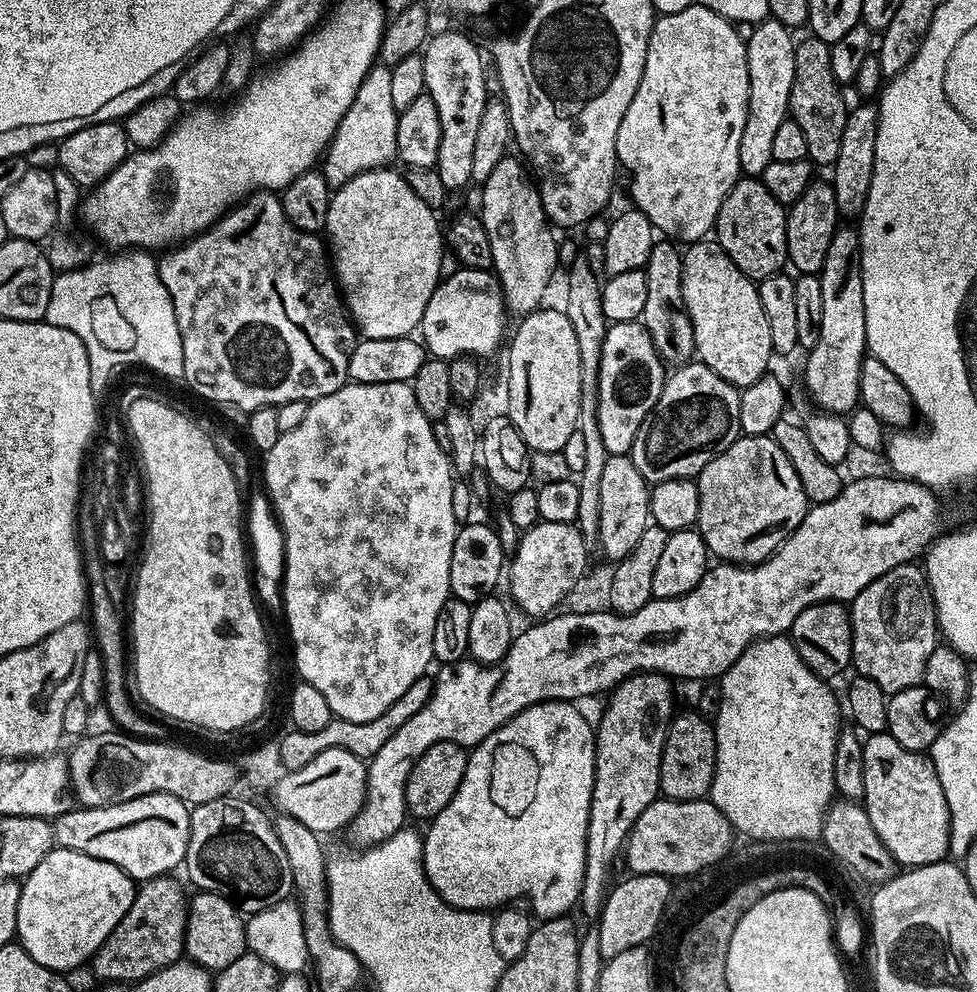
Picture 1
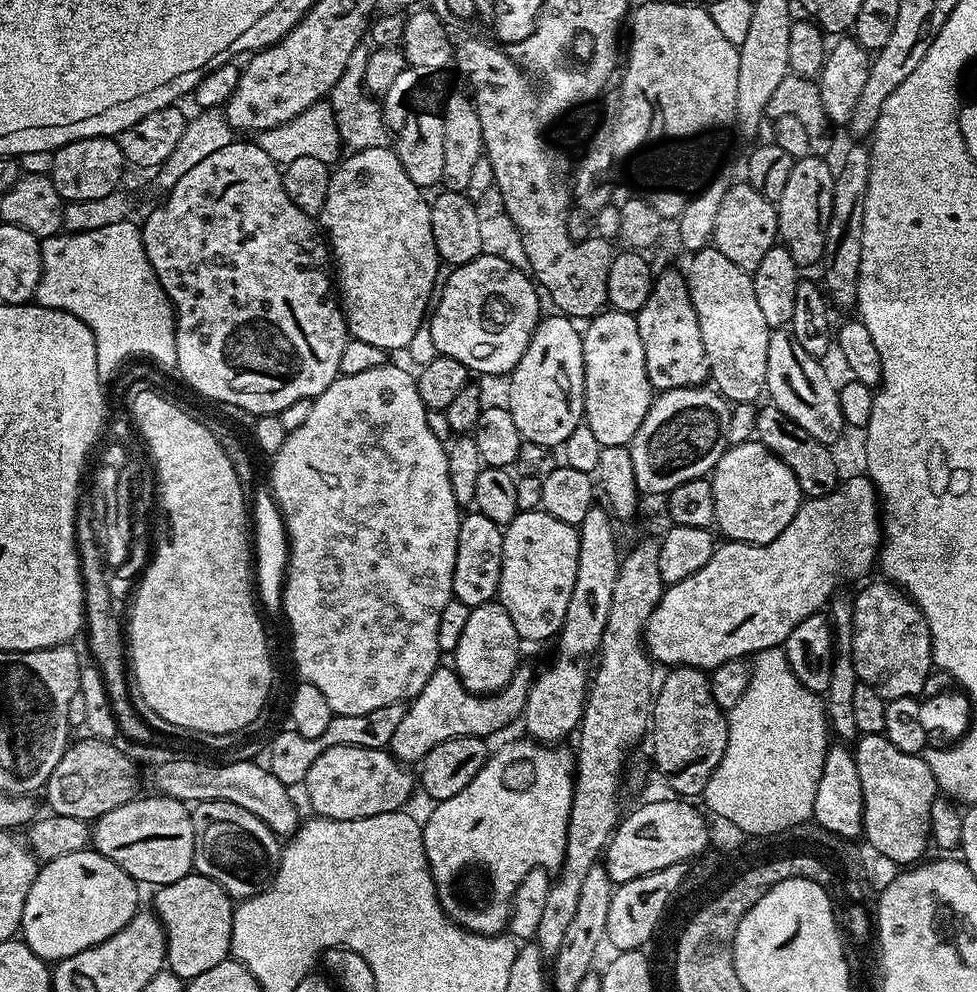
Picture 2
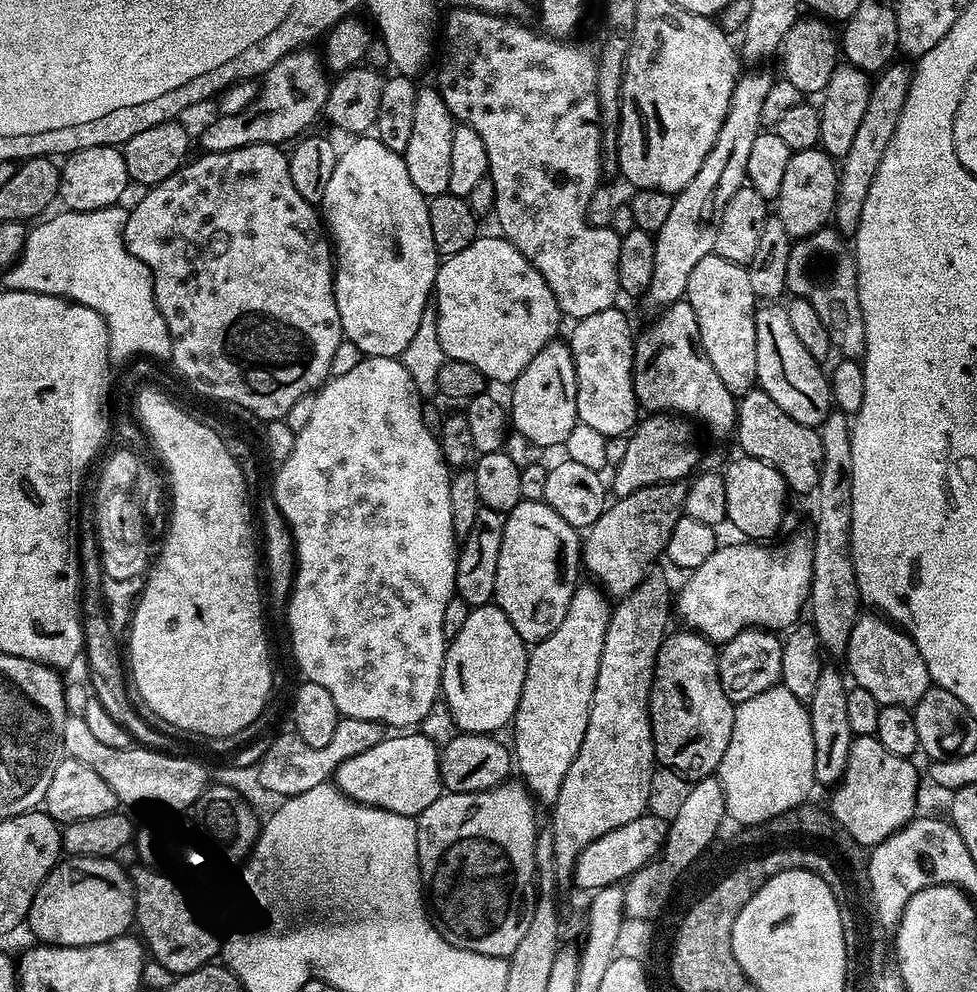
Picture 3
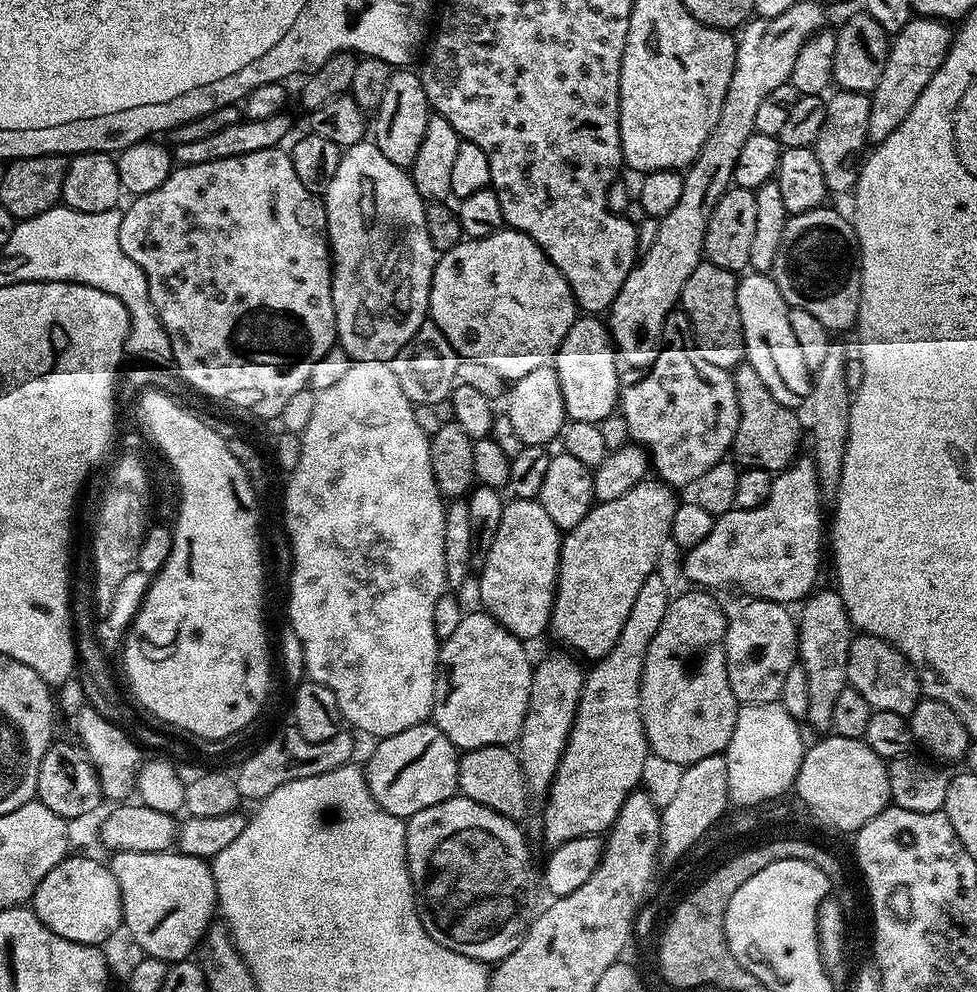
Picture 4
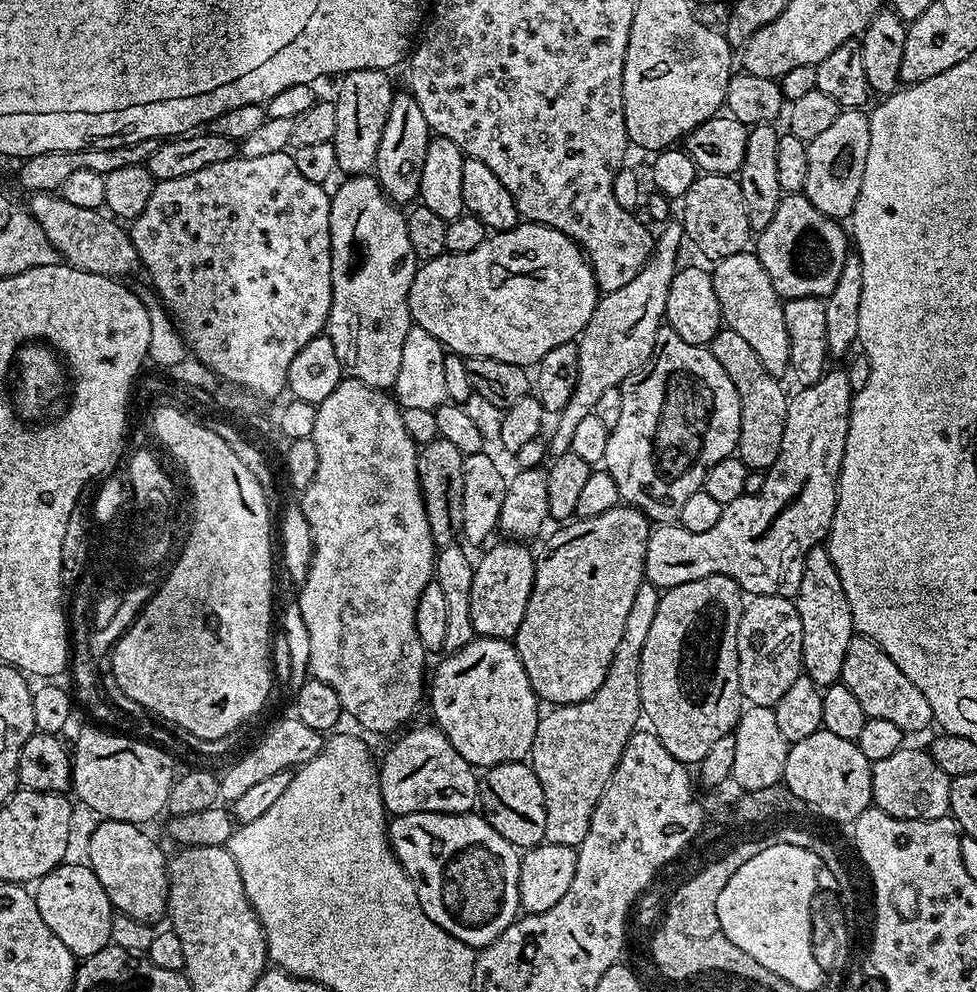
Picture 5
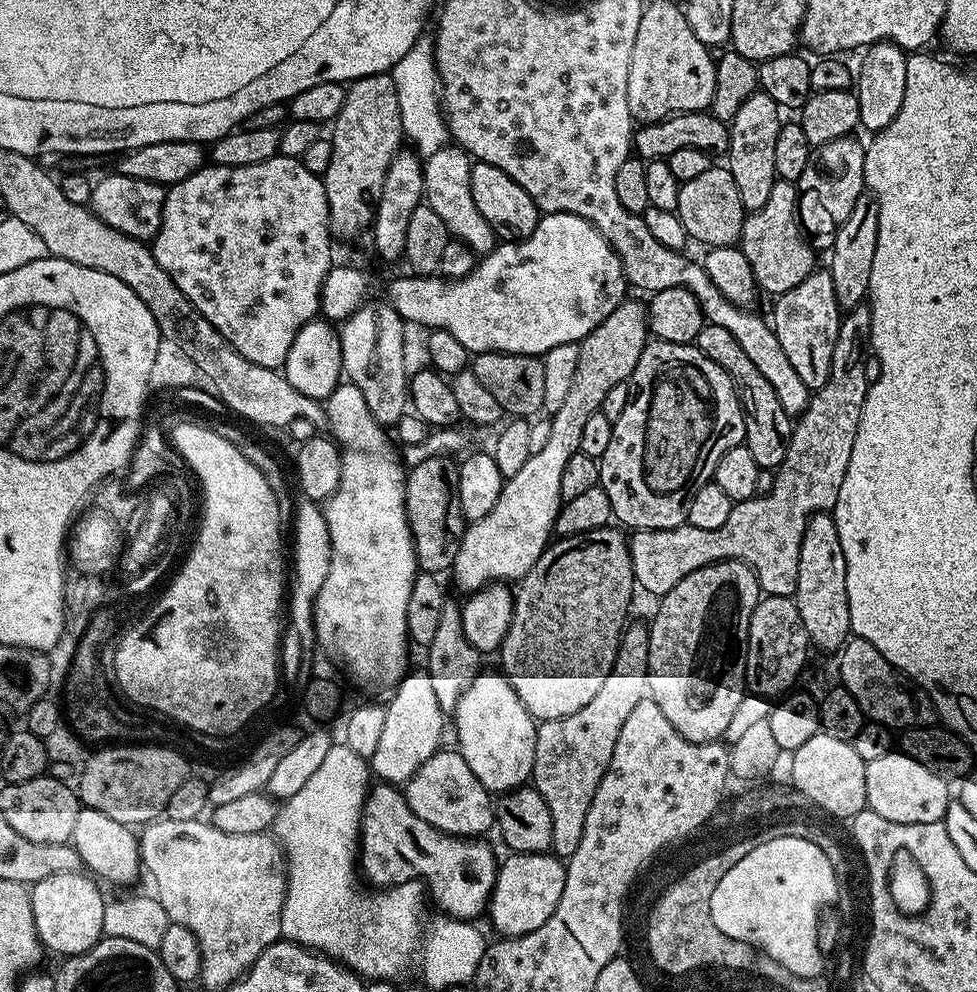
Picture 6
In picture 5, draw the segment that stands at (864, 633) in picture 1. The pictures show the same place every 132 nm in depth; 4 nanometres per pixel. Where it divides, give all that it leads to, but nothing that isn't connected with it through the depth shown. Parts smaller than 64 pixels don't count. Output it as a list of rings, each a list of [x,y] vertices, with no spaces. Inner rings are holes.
[[[853,635],[850,646],[846,646],[846,662],[842,662],[840,680],[857,696],[868,717],[886,718],[906,734],[920,732],[933,723],[930,702],[926,702],[922,690],[918,690],[870,638]]]

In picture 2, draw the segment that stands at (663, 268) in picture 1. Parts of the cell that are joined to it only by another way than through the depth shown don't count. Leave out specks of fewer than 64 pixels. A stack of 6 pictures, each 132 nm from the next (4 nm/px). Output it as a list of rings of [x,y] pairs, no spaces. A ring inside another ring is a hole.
[[[668,268],[665,272],[657,271],[652,281],[650,298],[646,306],[635,313],[638,322],[638,334],[642,334],[642,350],[646,350],[646,374],[657,393],[675,388],[699,388],[709,379],[706,346],[702,346],[702,330],[698,326],[698,314],[694,314],[694,302],[690,302],[688,278],[683,271]]]

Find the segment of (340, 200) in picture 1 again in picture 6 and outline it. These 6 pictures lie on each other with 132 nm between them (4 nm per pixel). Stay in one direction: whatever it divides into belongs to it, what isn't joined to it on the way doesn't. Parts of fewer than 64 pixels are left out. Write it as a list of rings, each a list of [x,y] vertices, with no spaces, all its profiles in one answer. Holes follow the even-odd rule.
[[[365,302],[339,325],[342,342],[343,375],[347,383],[358,386],[370,414],[378,423],[395,426],[410,404],[408,383],[410,368],[404,365],[405,321],[392,309],[391,304]]]

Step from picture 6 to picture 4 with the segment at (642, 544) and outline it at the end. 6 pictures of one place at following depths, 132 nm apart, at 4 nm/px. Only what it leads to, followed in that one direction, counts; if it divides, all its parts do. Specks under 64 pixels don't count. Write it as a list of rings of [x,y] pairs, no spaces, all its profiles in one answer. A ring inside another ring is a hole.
[[[804,454],[793,460],[789,468],[785,468],[783,472],[777,472],[772,477],[772,485],[770,486],[770,498],[766,498],[766,502],[762,502],[762,506],[757,508],[733,508],[732,511],[716,517],[716,525],[710,530],[710,534],[706,538],[702,538],[702,542],[698,542],[698,546],[687,549],[683,553],[684,556],[684,576],[689,580],[689,585],[699,586],[704,590],[717,590],[716,588],[724,588],[729,584],[732,588],[741,588],[748,598],[757,600],[773,600],[785,606],[792,606],[792,603],[803,601],[817,587],[816,579],[820,576],[820,547],[826,544],[826,516],[824,520],[824,507],[826,501],[820,495],[820,483],[818,482],[818,474],[816,473],[816,461],[811,455]]]

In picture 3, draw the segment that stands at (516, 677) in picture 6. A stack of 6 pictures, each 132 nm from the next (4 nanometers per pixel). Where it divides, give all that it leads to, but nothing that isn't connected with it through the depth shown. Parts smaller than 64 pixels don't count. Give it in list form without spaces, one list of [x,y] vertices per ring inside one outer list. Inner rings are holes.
[[[671,480],[669,484],[651,484],[634,494],[613,499],[604,513],[586,529],[582,536],[582,568],[603,588],[609,597],[630,594],[644,577],[653,571],[656,559],[664,556],[674,521],[684,515],[686,490],[684,480]]]

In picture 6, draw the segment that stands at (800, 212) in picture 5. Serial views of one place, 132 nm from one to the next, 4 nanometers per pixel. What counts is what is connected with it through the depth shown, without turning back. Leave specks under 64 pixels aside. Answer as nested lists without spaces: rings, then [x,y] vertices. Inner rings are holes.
[[[777,179],[774,190],[770,190],[766,206],[745,215],[738,247],[746,254],[750,270],[754,270],[757,289],[764,291],[765,288],[772,292],[773,297],[782,295],[786,290],[794,290],[802,278],[812,273],[817,267],[817,253],[800,227],[798,193],[793,181]]]

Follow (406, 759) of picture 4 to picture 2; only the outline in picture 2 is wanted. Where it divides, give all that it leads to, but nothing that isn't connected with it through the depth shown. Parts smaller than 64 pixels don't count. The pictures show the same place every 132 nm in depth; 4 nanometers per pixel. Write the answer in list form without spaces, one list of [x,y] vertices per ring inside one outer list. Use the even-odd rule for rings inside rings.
[[[349,744],[330,746],[310,766],[302,785],[303,791],[308,791],[308,804],[316,816],[324,816],[327,820],[357,820],[370,818],[387,812],[399,812],[412,796],[414,788],[414,772],[409,765],[399,761],[391,751],[383,748],[359,748]]]

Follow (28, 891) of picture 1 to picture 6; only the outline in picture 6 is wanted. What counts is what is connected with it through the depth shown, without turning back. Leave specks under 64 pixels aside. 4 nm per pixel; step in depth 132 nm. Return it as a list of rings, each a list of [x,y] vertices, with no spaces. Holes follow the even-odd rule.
[[[77,870],[66,874],[54,874],[50,878],[42,878],[42,882],[31,885],[36,933],[40,935],[40,943],[47,951],[49,948],[50,951],[57,952],[60,958],[77,956],[83,952],[89,952],[104,936],[103,908],[106,900],[105,897],[100,897],[95,883],[97,884],[97,881],[91,875]]]

